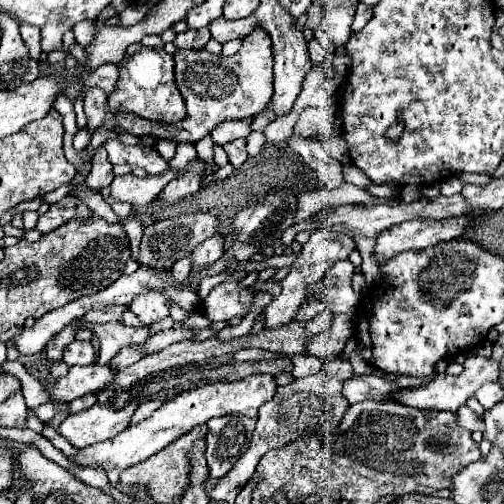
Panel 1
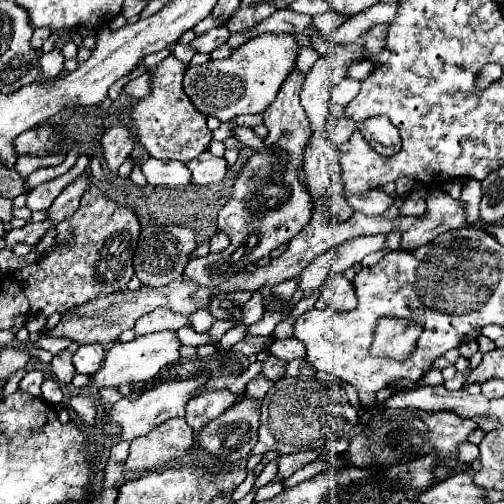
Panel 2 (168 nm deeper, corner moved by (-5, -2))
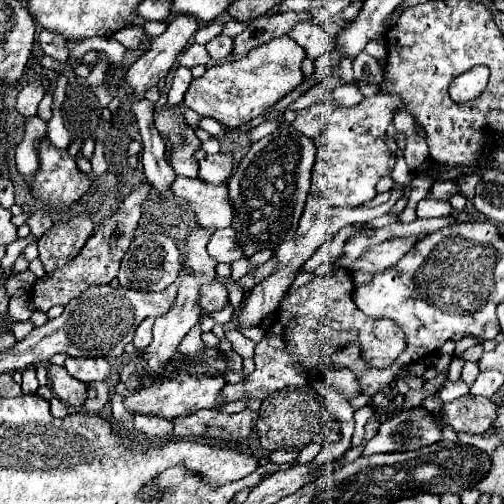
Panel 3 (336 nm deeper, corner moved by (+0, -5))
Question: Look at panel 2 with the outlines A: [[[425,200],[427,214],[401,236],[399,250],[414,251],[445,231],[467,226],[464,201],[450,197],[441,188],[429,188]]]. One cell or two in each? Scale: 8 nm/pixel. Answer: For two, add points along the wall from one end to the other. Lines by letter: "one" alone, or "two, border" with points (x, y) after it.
A: one

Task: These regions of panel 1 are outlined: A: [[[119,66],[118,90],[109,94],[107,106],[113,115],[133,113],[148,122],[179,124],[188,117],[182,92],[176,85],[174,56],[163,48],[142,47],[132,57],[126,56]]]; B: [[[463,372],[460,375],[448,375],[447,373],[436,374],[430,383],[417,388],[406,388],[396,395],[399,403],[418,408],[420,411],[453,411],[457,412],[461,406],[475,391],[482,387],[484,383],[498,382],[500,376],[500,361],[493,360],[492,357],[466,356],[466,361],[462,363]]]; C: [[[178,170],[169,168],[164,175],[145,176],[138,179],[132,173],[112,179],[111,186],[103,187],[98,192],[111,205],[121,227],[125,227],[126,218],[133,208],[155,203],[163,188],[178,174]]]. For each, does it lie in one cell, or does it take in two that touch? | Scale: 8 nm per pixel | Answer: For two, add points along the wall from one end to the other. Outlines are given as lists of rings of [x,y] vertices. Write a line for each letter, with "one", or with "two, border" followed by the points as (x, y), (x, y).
A: one
B: one
C: two, border (110, 186), (109, 192), (114, 198), (122, 201), (125, 200), (133, 207)

